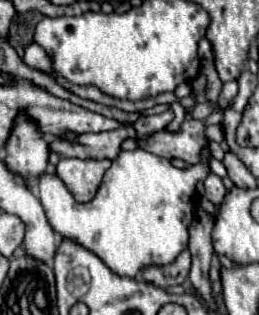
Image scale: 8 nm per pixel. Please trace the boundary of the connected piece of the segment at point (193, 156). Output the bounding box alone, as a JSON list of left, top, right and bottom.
[139,121,205,163]

